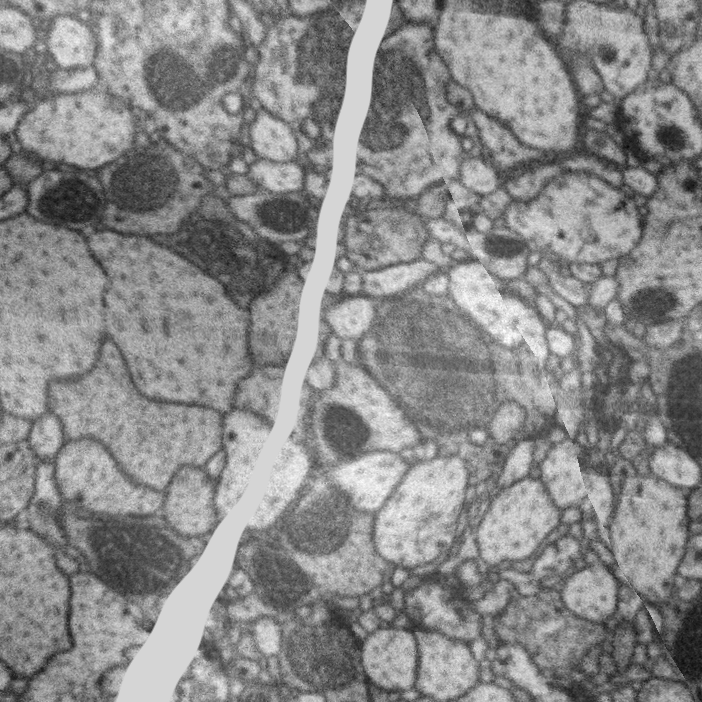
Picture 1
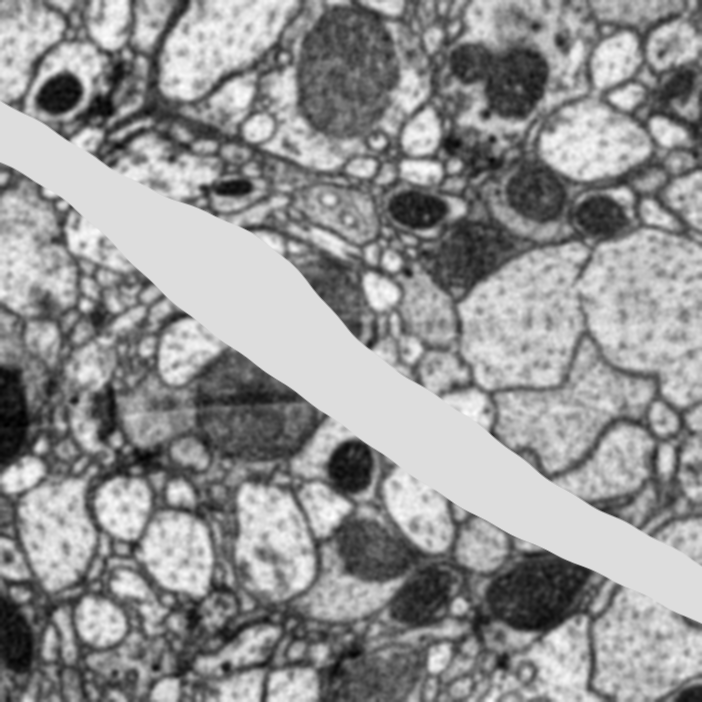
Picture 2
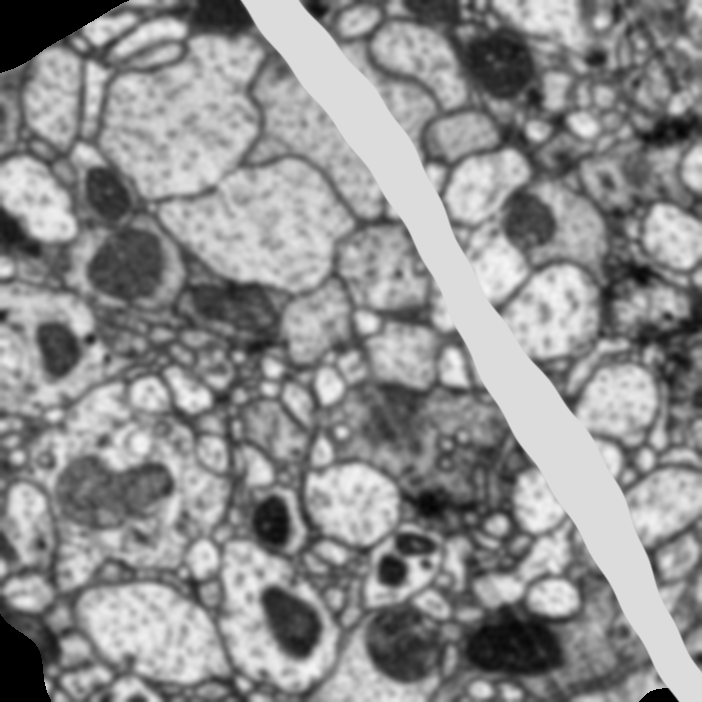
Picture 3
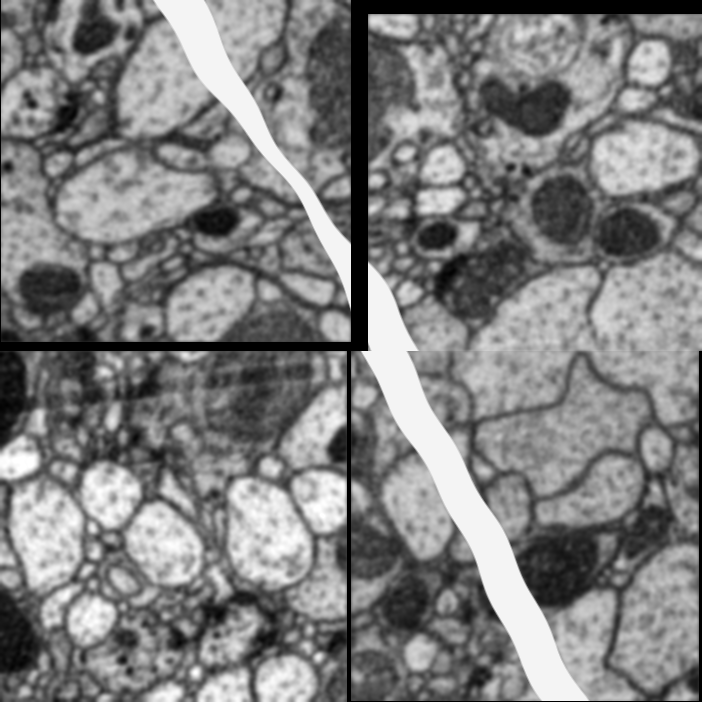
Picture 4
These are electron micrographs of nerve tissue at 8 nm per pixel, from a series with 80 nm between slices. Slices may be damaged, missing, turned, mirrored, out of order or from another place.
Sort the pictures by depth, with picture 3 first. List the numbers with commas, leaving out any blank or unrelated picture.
3, 4, 1, 2

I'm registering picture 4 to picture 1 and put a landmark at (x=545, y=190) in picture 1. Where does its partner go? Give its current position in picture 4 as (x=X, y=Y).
(x=159, y=169)

